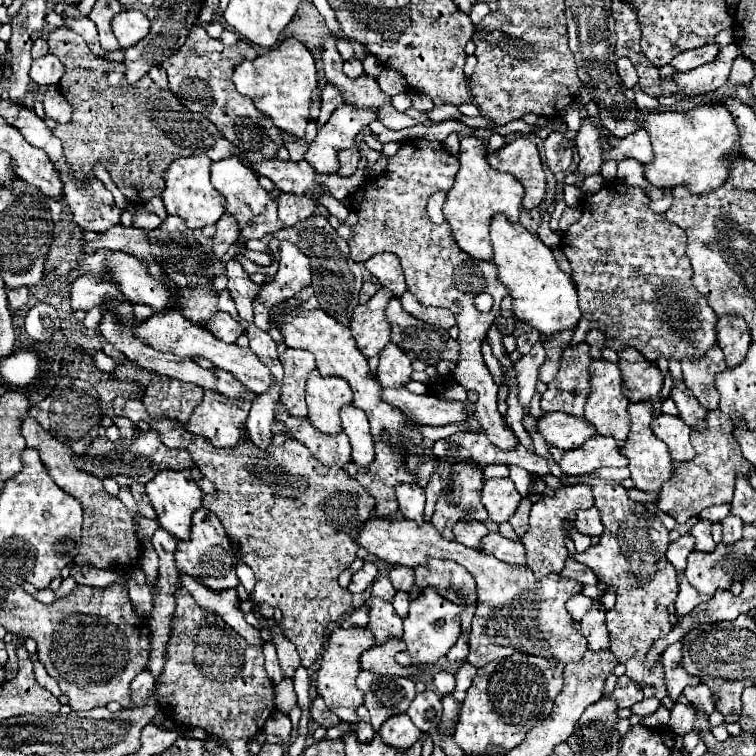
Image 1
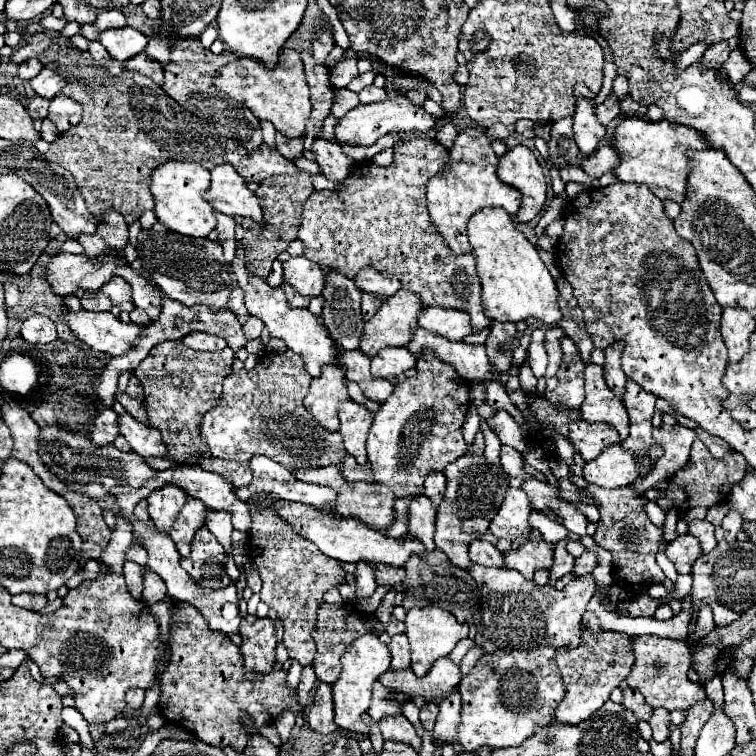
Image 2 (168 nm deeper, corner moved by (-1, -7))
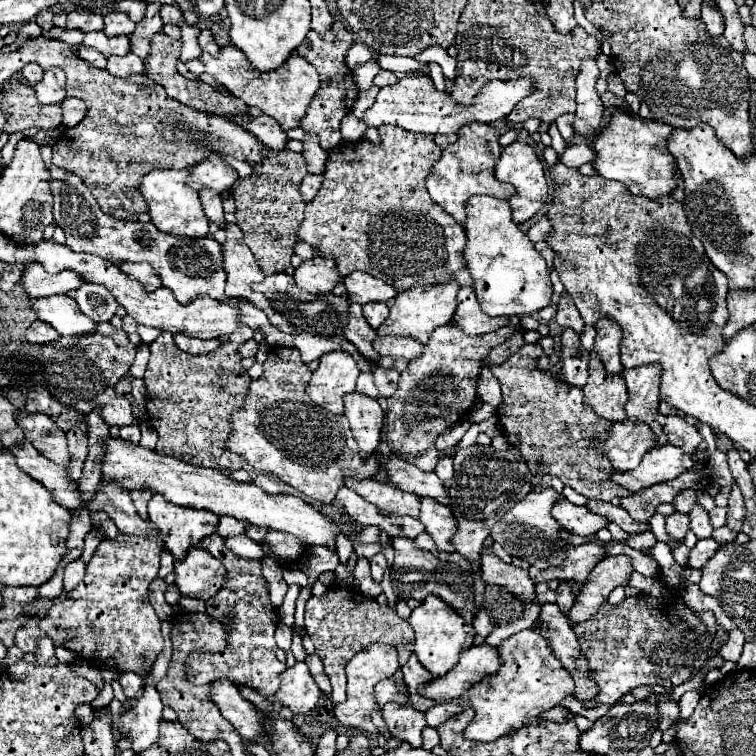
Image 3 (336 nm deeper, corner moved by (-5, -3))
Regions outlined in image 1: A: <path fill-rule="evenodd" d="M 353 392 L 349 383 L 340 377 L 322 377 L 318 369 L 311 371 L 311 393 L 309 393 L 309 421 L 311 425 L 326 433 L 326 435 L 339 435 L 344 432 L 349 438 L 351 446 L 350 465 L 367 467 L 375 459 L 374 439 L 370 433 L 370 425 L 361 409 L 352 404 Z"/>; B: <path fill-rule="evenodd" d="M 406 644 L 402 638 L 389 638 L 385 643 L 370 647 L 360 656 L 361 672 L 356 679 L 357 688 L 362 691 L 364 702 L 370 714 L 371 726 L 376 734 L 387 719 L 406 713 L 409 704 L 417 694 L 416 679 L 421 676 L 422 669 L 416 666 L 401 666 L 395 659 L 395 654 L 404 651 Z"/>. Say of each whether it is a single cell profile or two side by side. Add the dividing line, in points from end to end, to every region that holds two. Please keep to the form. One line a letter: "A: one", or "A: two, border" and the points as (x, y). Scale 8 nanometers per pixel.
A: two, border (351, 404), (345, 404), (339, 411), (343, 431)
B: two, border (362, 670), (370, 670), (376, 674), (409, 676), (415, 679)

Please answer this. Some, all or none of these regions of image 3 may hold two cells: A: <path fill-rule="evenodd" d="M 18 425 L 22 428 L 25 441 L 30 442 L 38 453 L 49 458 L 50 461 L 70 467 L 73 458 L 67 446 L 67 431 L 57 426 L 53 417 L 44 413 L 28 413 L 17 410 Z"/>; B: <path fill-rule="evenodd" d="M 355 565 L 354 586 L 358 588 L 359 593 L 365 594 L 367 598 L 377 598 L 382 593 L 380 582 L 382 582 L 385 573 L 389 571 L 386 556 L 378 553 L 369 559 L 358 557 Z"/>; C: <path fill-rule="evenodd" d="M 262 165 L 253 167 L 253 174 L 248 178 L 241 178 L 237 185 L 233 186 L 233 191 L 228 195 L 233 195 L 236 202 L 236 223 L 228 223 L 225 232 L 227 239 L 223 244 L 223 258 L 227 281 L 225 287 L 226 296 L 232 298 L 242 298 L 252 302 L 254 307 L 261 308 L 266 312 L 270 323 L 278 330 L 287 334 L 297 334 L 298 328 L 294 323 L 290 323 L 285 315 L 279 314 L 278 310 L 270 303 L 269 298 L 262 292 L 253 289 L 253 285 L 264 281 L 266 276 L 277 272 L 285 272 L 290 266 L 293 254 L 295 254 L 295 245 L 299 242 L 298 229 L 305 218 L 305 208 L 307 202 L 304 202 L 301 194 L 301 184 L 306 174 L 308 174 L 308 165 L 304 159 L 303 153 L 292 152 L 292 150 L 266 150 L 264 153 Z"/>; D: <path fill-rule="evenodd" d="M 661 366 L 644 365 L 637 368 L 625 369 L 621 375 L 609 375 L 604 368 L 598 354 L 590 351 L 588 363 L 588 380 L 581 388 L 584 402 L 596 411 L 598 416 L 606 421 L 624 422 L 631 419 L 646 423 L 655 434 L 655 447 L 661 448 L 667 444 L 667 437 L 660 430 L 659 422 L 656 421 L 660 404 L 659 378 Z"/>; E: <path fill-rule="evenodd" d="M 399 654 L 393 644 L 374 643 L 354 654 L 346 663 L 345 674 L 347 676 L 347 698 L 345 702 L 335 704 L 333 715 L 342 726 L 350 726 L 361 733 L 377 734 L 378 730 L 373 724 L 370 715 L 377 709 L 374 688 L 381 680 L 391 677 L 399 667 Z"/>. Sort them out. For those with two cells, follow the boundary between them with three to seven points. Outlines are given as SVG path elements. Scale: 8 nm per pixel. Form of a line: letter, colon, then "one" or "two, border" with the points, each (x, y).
A: one
B: two, border (369, 559), (370, 576), (379, 583)
C: two, border (234, 223), (241, 229), (243, 242), (250, 250), (265, 276)
D: two, border (621, 374), (627, 392), (627, 400), (624, 406), (627, 418)
E: one

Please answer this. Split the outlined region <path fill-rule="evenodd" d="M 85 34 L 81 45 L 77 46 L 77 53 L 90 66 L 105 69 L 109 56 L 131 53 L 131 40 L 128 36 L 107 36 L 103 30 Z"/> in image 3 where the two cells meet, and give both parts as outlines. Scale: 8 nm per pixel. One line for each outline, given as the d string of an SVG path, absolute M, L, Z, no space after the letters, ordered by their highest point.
M103 30L90 31L85 34L81 45L92 47L106 59L109 56L124 56L131 53L131 40L128 36L107 36Z
M79 45L77 48L77 53L80 58L86 60L90 66L105 69L105 65L107 65L107 59L104 55L99 54L99 52L89 46Z

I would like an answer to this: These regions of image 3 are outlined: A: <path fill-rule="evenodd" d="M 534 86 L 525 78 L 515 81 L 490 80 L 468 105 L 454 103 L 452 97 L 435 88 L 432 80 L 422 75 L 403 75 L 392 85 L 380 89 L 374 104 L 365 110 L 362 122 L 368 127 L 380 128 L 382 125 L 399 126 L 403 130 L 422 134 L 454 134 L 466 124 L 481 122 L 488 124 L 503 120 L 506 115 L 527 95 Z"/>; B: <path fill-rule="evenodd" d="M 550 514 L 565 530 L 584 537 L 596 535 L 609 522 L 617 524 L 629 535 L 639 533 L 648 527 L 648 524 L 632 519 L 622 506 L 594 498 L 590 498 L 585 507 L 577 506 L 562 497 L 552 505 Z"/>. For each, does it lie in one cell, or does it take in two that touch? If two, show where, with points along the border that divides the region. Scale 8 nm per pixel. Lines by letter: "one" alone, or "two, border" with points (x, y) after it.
A: one
B: two, border (585, 507), (597, 513), (609, 521)

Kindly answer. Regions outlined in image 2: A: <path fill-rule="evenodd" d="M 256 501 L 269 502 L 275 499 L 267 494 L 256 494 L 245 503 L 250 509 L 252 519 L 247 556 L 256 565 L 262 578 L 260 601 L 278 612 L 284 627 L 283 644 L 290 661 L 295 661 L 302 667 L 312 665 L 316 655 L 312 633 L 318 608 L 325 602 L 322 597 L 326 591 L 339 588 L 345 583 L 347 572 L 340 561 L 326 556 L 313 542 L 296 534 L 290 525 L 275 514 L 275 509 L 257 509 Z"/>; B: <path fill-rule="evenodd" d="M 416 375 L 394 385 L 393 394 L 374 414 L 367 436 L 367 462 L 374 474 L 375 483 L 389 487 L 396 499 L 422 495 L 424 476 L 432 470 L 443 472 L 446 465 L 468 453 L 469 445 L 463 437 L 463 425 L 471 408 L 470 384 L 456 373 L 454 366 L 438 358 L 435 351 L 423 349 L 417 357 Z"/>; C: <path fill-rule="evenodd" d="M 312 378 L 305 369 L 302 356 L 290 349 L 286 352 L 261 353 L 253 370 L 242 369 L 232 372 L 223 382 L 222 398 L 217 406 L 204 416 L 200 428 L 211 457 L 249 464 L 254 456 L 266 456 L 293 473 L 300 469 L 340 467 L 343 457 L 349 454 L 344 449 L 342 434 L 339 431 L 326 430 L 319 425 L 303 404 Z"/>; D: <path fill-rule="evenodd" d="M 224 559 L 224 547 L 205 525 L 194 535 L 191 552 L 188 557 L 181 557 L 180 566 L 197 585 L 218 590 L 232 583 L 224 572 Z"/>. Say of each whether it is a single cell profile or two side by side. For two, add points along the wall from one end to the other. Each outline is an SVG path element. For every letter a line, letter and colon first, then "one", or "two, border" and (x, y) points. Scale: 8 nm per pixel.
A: one
B: one
C: one
D: one

